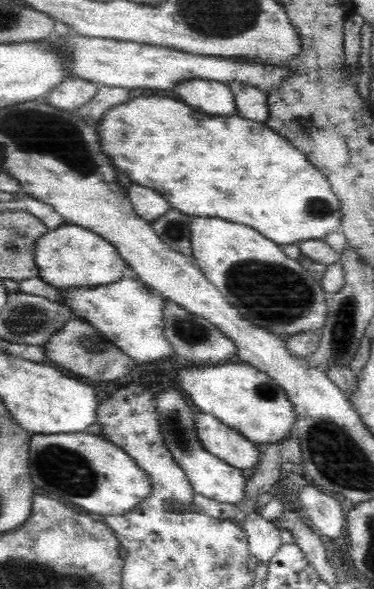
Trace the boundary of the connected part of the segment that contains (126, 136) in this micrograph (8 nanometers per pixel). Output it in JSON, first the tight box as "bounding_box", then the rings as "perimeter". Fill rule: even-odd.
{"bounding_box":[94,95,340,245],"perimeter":[[[144,95],[106,109],[94,129],[100,141],[100,151],[115,173],[126,177],[131,185],[152,189],[162,195],[174,210],[184,215],[220,217],[252,227],[280,245],[318,239],[340,229],[340,206],[323,175],[264,123],[237,114],[200,113],[188,104],[164,95]],[[156,183],[160,189],[154,189]]]}

